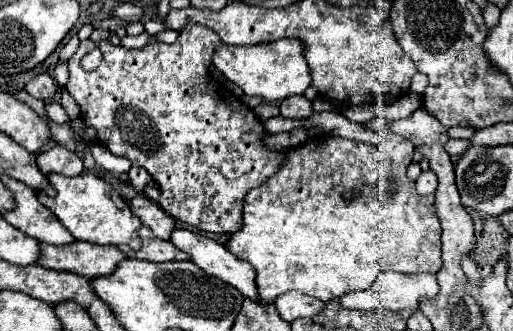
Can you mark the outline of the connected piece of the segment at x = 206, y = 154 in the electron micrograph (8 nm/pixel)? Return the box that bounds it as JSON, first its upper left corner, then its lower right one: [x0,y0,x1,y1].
[65,24,283,234]

